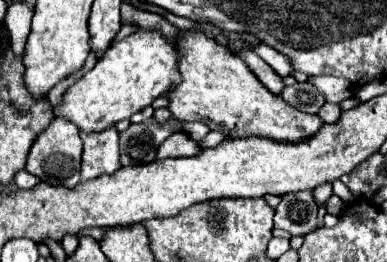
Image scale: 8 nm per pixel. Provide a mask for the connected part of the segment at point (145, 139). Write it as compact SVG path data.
M149 118L141 124L131 124L127 130L121 132L121 140L119 140L121 164L137 166L137 164L153 162L157 158L155 154L159 144L177 130L181 130L181 122L177 120L169 124L159 124L153 118Z

